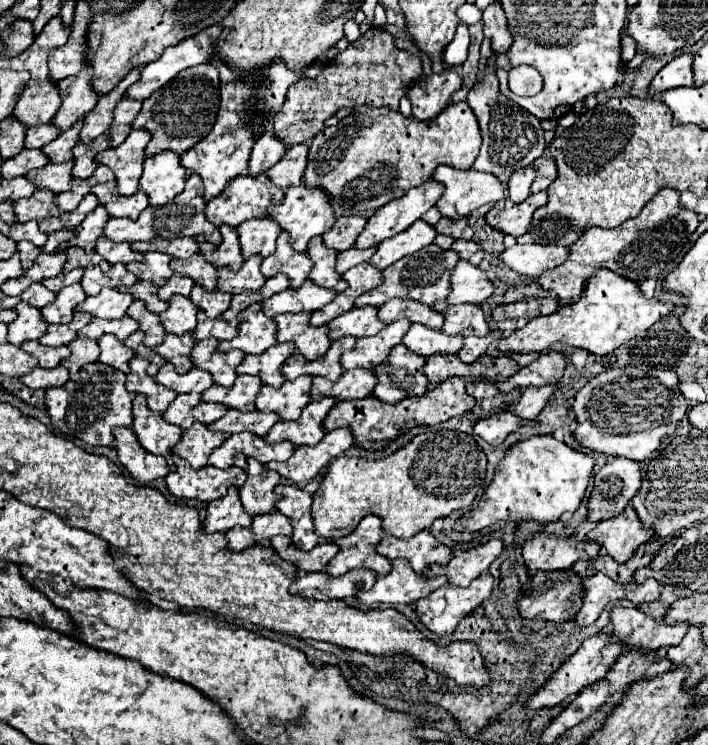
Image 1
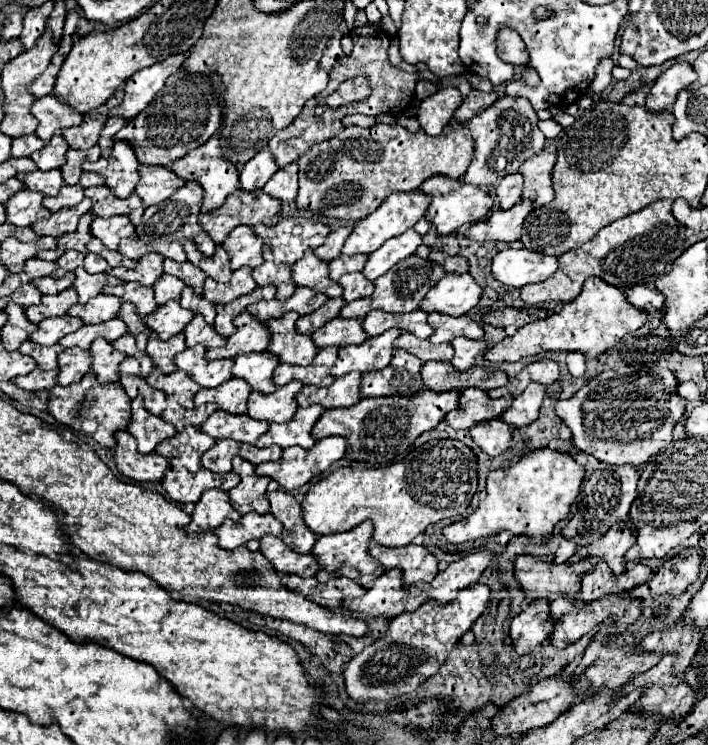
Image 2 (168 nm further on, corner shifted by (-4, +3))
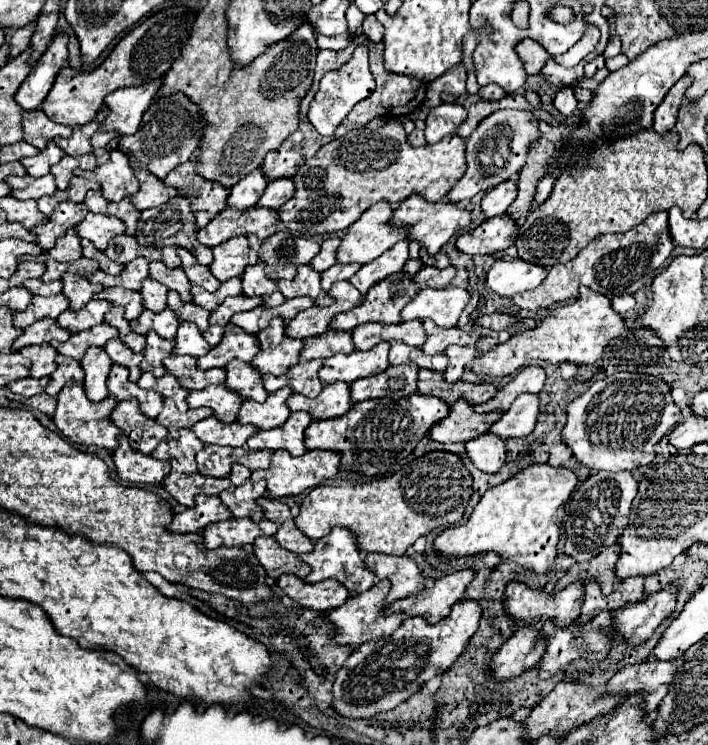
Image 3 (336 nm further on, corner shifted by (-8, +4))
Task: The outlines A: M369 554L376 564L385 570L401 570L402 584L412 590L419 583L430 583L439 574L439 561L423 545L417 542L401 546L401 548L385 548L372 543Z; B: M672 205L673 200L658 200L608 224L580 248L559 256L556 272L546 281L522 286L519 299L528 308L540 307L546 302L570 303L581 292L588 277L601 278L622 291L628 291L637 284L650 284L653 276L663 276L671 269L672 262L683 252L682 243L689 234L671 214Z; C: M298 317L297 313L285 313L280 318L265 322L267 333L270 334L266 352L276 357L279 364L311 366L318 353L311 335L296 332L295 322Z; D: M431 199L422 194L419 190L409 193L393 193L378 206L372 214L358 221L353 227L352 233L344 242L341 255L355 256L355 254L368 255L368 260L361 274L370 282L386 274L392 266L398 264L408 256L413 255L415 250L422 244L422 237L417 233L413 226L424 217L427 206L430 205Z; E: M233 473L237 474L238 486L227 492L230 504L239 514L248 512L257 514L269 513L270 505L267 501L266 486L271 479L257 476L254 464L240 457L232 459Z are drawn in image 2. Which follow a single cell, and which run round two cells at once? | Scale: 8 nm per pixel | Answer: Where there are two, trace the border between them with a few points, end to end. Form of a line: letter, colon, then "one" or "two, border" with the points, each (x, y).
A: one
B: one
C: one
D: two, border (412, 228), (410, 227), (403, 233), (386, 240), (368, 255)
E: one

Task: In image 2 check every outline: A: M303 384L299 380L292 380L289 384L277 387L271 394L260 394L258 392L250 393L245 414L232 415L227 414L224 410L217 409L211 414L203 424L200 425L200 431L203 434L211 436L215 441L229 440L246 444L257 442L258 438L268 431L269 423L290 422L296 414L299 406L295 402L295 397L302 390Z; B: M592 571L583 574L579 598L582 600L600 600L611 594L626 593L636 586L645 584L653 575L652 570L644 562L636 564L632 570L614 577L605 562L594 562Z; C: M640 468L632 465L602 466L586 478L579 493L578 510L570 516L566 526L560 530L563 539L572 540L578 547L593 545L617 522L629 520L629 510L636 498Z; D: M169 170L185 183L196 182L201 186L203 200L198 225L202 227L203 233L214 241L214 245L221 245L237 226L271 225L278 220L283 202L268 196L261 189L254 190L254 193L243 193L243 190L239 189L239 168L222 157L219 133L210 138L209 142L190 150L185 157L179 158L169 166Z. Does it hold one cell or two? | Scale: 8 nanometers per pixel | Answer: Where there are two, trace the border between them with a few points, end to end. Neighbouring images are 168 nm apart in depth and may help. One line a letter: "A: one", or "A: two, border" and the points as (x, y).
A: two, border (245, 414), (247, 413), (255, 419), (269, 422)
B: one
C: one
D: two, border (238, 189), (220, 207), (201, 213)

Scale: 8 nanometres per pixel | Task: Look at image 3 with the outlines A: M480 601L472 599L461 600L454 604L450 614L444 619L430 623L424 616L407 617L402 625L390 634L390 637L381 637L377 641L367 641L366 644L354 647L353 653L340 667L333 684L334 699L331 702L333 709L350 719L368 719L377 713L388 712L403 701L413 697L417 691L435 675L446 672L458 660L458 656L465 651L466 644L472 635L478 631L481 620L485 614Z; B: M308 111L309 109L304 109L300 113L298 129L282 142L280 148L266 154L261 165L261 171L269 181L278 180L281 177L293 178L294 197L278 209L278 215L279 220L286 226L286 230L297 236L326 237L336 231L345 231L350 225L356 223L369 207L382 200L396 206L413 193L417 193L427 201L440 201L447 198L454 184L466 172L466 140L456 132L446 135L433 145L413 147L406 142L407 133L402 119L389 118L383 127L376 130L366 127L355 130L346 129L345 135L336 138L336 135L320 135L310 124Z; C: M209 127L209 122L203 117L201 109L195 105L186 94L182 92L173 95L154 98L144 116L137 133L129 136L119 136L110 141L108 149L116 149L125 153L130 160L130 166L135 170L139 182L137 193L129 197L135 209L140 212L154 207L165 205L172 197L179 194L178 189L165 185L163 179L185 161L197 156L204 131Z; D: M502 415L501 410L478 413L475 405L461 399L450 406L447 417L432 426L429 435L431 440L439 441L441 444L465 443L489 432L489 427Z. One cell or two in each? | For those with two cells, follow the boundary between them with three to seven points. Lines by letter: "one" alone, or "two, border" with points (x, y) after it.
A: one
B: two, border (335, 138), (329, 139), (310, 156), (299, 167), (293, 178)
C: two, border (135, 170), (137, 168), (145, 168), (162, 180)
D: one

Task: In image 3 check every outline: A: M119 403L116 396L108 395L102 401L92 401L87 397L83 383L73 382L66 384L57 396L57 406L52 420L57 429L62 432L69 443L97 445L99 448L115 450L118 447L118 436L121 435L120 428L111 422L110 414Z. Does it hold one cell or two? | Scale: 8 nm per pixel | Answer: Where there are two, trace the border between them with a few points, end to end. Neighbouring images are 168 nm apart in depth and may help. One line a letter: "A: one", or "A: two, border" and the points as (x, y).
A: one

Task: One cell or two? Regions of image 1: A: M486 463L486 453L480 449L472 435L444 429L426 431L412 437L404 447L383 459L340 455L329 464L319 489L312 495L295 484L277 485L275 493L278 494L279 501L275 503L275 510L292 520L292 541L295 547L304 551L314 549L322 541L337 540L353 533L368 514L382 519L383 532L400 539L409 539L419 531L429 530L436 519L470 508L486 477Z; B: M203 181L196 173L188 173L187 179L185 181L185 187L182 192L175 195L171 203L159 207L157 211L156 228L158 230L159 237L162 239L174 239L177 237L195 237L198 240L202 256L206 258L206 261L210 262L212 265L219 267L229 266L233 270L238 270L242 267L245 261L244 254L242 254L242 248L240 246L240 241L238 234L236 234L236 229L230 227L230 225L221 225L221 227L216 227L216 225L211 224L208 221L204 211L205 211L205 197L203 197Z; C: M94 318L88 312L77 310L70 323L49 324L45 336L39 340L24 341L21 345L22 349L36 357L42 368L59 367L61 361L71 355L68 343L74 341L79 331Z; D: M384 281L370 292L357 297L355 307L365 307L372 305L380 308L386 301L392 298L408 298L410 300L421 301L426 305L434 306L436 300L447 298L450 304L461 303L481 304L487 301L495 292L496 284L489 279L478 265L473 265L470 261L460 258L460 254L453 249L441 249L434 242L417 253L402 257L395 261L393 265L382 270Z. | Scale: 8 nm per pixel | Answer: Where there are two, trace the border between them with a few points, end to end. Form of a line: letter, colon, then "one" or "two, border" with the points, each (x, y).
A: two, border (312, 495), (311, 517), (313, 519), (313, 527), (322, 540)
B: two, border (219, 227), (221, 238), (219, 243), (213, 243), (201, 233), (195, 237)
C: two, border (38, 341), (50, 346), (67, 346)
D: two, border (461, 259), (453, 267), (450, 280), (451, 288), (447, 297)

